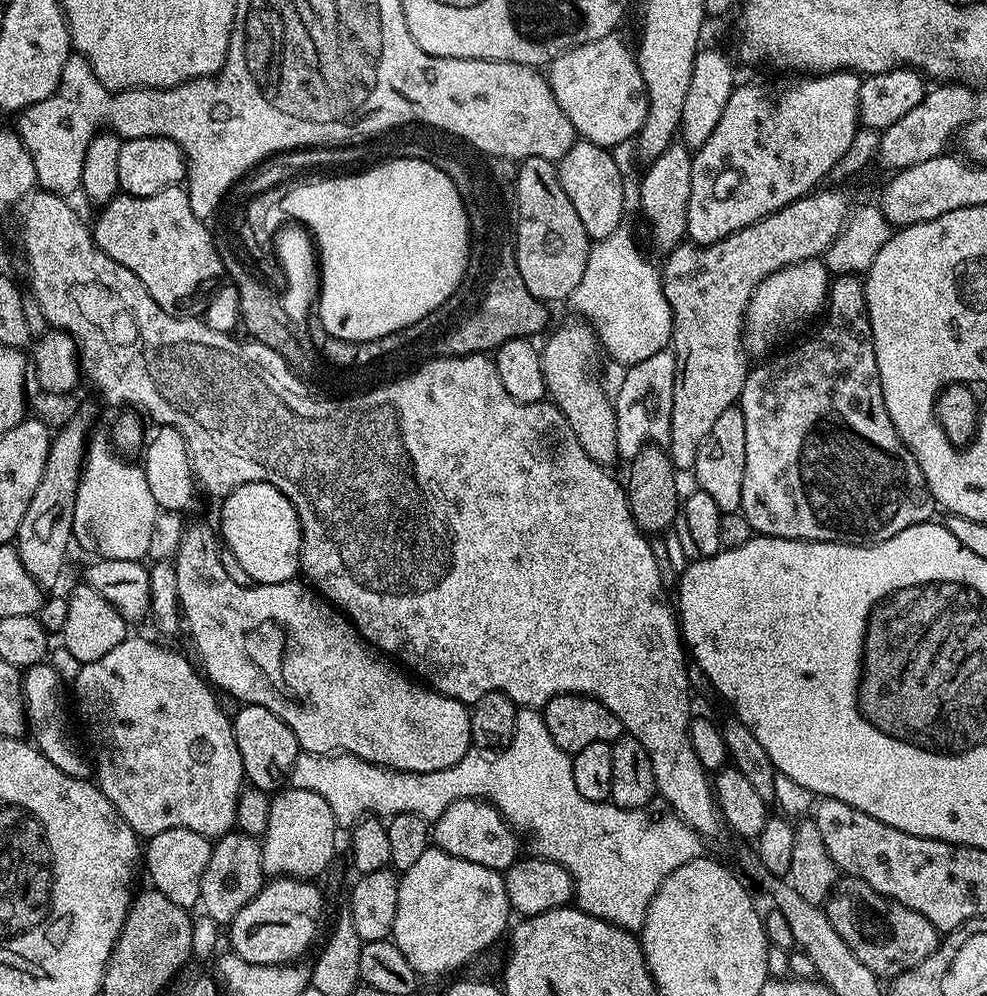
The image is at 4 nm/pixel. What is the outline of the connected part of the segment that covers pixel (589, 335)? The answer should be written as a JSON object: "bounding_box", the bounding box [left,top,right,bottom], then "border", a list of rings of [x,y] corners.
{"bounding_box":[540,322,618,466],"border":[[[587,322],[564,324],[540,348],[542,374],[548,387],[547,395],[551,403],[570,422],[570,430],[582,442],[582,450],[594,458],[594,462],[612,466],[617,462],[618,418],[610,396],[604,393],[602,385],[596,381],[596,352],[601,351],[596,331]]]}

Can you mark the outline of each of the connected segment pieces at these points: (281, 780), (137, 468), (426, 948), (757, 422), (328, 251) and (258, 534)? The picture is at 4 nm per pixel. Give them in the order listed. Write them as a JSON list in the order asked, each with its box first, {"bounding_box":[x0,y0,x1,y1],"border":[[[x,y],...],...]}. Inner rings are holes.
[{"bounding_box":[232,704,301,794],"border":[[[244,704],[232,721],[232,729],[238,742],[238,754],[242,754],[247,783],[269,794],[283,789],[292,775],[297,756],[301,755],[300,743],[294,738],[290,726],[286,726],[286,722],[282,722],[262,706]]]},{"bounding_box":[72,429,160,561],"border":[[[104,429],[89,435],[84,468],[75,494],[72,533],[75,543],[96,551],[101,559],[143,561],[149,552],[154,524],[160,509],[147,485],[141,465],[130,464],[114,448]]]},{"bounding_box":[391,846,510,977],"border":[[[430,846],[399,877],[391,941],[402,950],[417,977],[440,976],[468,964],[510,928],[510,909],[501,873],[466,862]]]},{"bounding_box":[738,274,934,544],"border":[[[840,274],[831,281],[828,302],[819,324],[820,333],[817,336],[802,341],[797,348],[792,348],[781,356],[773,355],[768,358],[773,360],[765,359],[760,362],[765,364],[760,364],[757,368],[755,365],[742,386],[738,406],[742,410],[742,419],[746,421],[746,474],[742,474],[742,502],[739,512],[746,518],[746,522],[750,522],[753,533],[762,536],[787,540],[821,540],[831,544],[877,544],[894,538],[894,534],[902,534],[902,530],[910,526],[929,523],[933,519],[934,501],[914,454],[902,442],[894,422],[890,422],[890,414],[886,414],[884,386],[880,383],[878,362],[874,354],[864,281],[859,275]]]},{"bounding_box":[285,159,470,341],"border":[[[397,159],[388,168],[379,170],[368,168],[364,172],[355,174],[336,174],[333,180],[316,180],[313,184],[300,184],[293,187],[285,196],[286,214],[288,218],[313,229],[317,235],[316,247],[318,249],[318,275],[320,278],[320,324],[325,328],[327,335],[334,339],[346,341],[365,341],[381,339],[384,336],[394,335],[404,328],[409,328],[414,322],[426,318],[438,306],[454,294],[454,290],[464,277],[468,265],[468,249],[470,247],[470,229],[468,215],[464,209],[464,199],[459,196],[454,182],[436,165],[426,160]]]},{"bounding_box":[219,482,301,586],"border":[[[250,482],[223,497],[221,504],[224,505],[220,508],[219,535],[227,551],[242,562],[242,570],[250,574],[253,582],[271,586],[291,580],[301,571],[300,519],[290,498],[286,498],[282,490],[266,482]]]}]

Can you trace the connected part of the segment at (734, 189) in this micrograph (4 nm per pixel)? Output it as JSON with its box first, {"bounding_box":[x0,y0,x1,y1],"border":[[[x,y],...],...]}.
{"bounding_box":[687,71,861,244],"border":[[[850,71],[826,72],[813,75],[811,78],[800,78],[797,84],[789,86],[785,92],[777,96],[771,96],[760,84],[744,84],[732,89],[730,102],[726,102],[726,110],[722,110],[722,118],[718,118],[718,126],[714,126],[714,134],[706,138],[701,148],[695,149],[692,157],[692,177],[690,178],[690,202],[688,203],[688,230],[687,239],[694,244],[713,244],[730,234],[734,234],[743,228],[749,228],[754,222],[766,218],[771,212],[779,212],[787,208],[790,202],[794,202],[799,196],[807,196],[817,187],[816,184],[828,171],[836,168],[838,158],[846,154],[850,142],[854,142],[854,134],[860,124],[860,107],[858,106],[858,92],[860,90],[861,77]]]}

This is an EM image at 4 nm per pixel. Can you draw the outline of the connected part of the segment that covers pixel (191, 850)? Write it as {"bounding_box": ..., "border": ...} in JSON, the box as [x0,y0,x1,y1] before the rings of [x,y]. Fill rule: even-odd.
{"bounding_box":[142,828,213,910],"border":[[[175,828],[162,830],[157,836],[151,837],[147,844],[142,852],[142,860],[148,863],[151,887],[166,894],[170,902],[189,910],[195,909],[200,902],[202,874],[206,870],[206,862],[210,862],[213,841],[194,830]]]}

